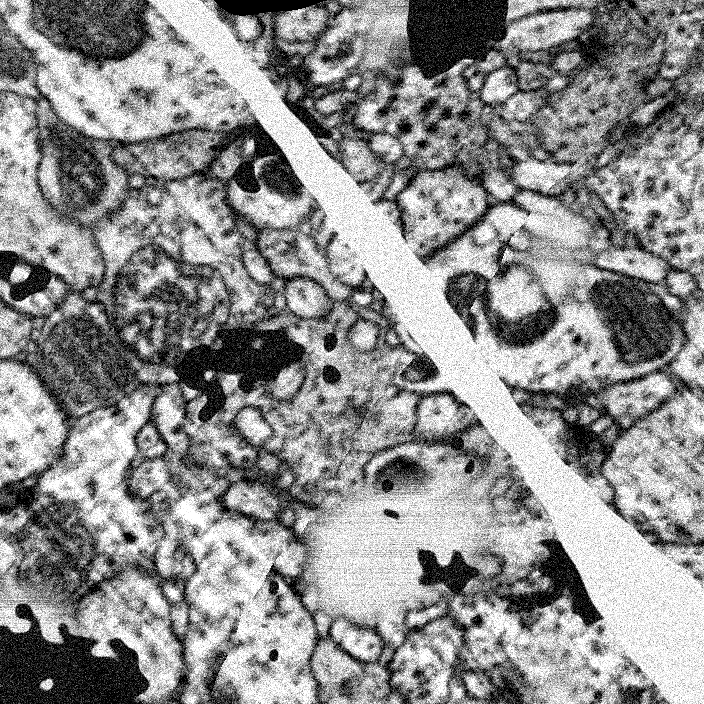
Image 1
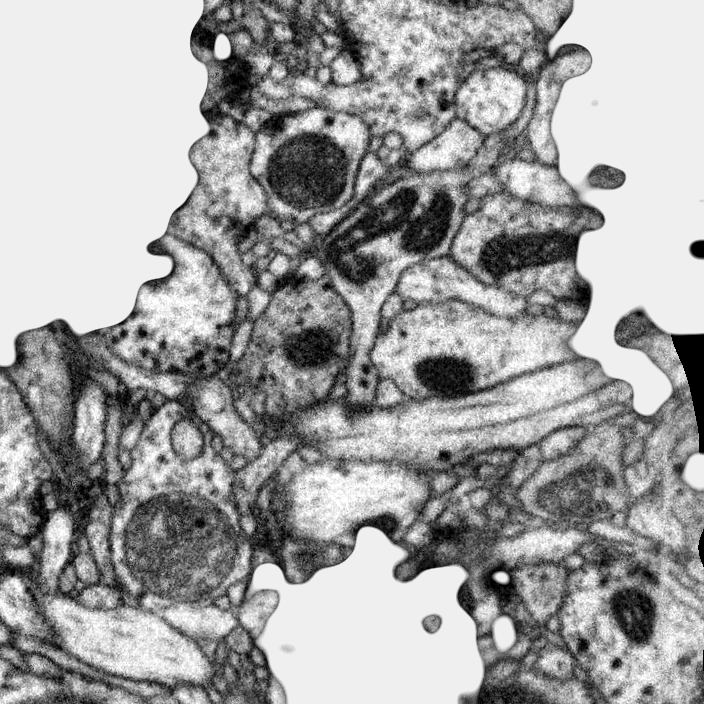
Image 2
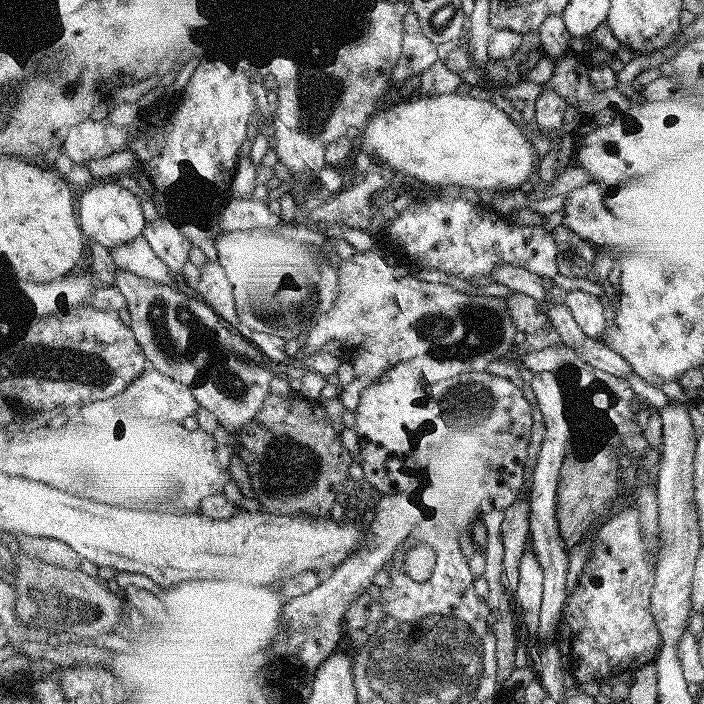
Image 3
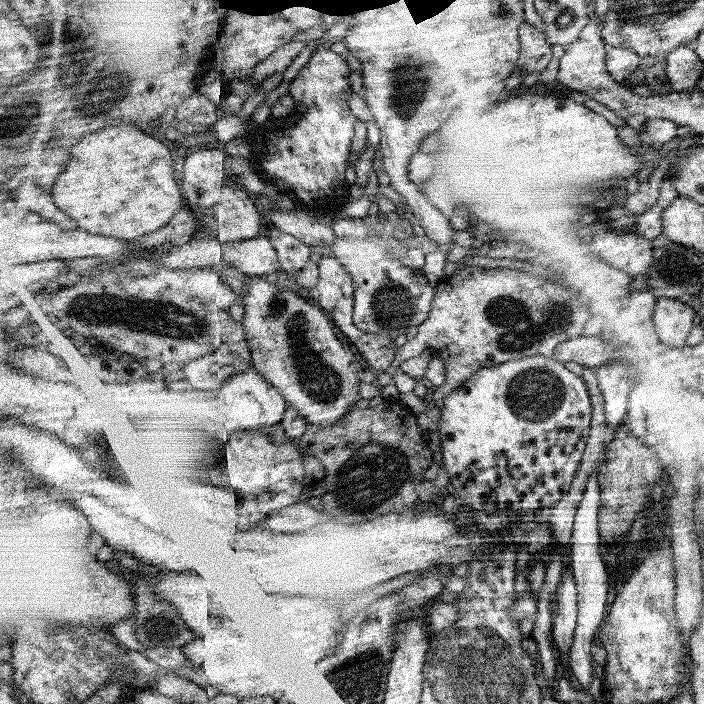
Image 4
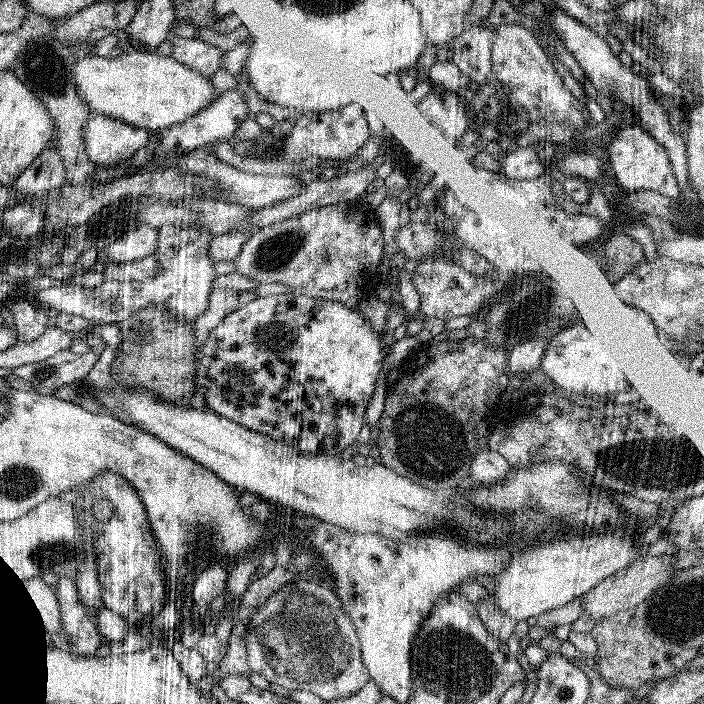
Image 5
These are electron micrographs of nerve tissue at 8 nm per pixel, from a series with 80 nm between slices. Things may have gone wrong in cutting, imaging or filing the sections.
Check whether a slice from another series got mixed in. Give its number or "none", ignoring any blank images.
1

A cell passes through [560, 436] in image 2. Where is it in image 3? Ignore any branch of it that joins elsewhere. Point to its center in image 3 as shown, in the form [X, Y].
[54, 552]

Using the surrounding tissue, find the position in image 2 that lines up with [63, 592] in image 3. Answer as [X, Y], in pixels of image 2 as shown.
[566, 478]

